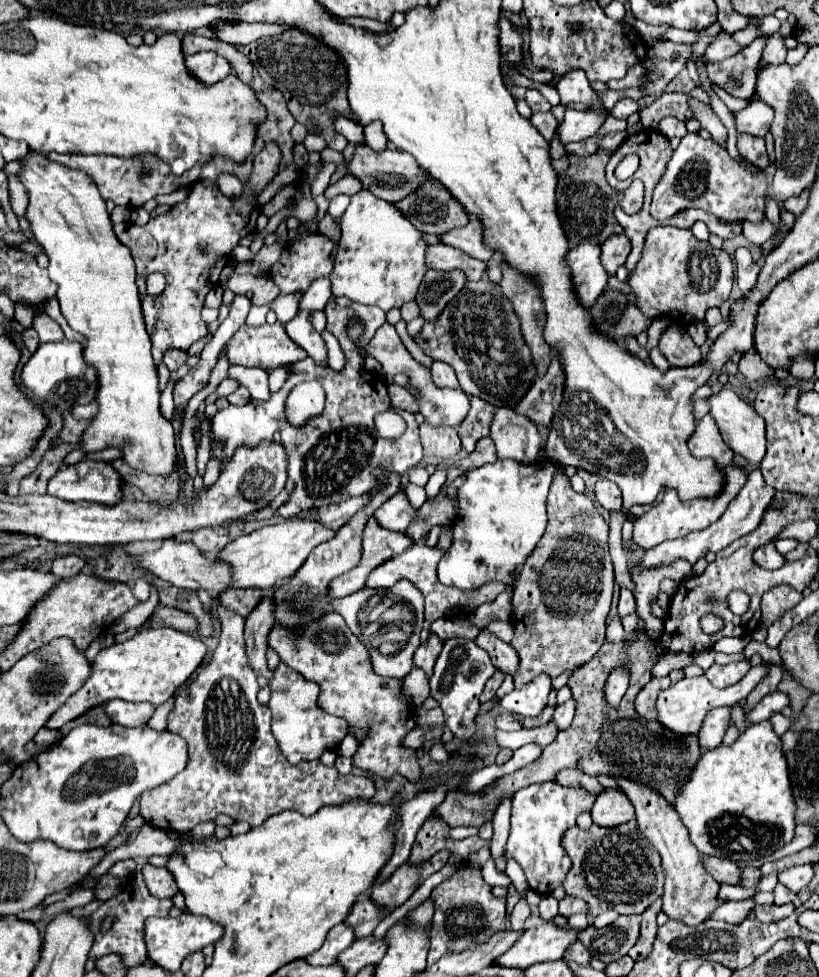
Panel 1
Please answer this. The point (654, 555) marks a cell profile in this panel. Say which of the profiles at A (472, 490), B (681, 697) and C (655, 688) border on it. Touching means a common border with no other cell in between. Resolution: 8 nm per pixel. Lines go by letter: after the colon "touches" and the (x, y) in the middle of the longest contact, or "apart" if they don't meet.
A: apart
B: apart
C: apart

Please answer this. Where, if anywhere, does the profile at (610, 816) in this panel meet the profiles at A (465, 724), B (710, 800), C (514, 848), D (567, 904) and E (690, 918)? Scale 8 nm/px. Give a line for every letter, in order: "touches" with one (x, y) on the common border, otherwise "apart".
A: apart
B: apart
C: touches (593, 802)
D: apart
E: touches (629, 801)

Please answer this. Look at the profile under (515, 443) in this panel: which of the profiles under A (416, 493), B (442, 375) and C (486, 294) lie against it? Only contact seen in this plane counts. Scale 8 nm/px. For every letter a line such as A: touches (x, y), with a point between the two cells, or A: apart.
A: apart
B: apart
C: touches (506, 406)

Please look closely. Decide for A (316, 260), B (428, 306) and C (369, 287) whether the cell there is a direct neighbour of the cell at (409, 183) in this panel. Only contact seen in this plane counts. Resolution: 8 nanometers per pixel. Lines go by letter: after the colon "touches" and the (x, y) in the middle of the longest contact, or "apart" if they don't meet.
A: apart
B: apart
C: touches (377, 196)

